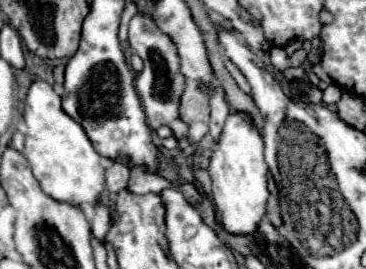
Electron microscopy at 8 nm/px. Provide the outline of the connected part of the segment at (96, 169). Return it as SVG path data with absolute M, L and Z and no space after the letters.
M34 82L28 90L24 102L24 122L26 122L26 148L24 156L40 182L42 190L58 202L68 202L72 206L100 204L106 194L105 172L112 161L100 156L86 132L74 122L62 108L60 96L46 82Z

